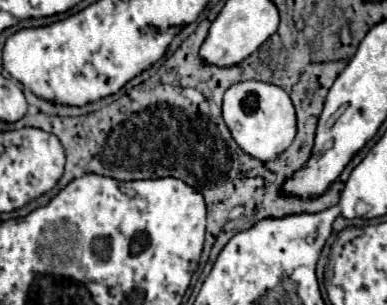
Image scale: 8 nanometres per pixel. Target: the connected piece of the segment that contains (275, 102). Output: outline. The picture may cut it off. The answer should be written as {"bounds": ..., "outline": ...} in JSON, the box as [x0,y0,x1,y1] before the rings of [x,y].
{"bounds":[223,80,295,162],"outline":[[[255,80],[233,84],[223,98],[223,120],[237,146],[263,162],[275,160],[295,138],[295,108],[289,94],[275,84]]]}

